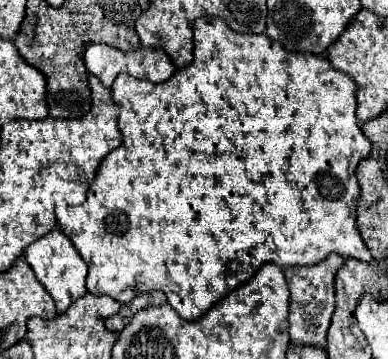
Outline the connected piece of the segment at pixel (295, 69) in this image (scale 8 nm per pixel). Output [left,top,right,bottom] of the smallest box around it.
[56,17,372,321]

